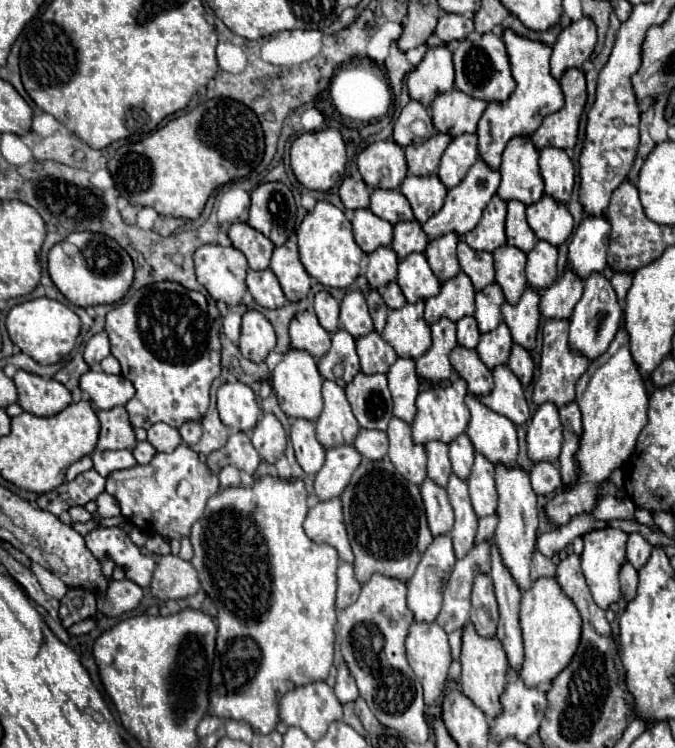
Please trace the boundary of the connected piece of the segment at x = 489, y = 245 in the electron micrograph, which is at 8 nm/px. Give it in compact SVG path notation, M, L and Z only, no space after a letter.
M494 195L490 203L484 209L484 215L474 231L470 231L464 241L474 251L488 251L494 253L496 247L506 245L506 233L504 233L504 219L506 219L506 203Z

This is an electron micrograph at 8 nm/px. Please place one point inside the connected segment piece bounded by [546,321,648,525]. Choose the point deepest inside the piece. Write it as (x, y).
(612, 396)

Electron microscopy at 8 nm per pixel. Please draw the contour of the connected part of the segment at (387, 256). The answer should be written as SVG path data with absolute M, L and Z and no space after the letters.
M380 247L374 253L370 253L368 257L370 257L370 263L368 263L366 279L368 279L370 289L380 289L380 287L396 281L398 257L392 249Z

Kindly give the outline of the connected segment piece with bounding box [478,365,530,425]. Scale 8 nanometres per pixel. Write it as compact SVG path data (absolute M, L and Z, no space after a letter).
M506 365L494 369L494 389L486 397L478 397L478 401L494 413L508 417L514 425L524 425L530 417L522 385Z

